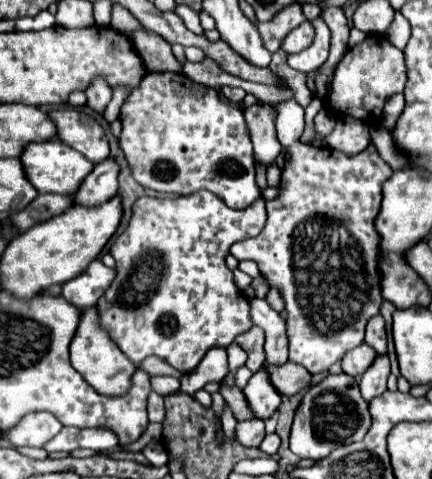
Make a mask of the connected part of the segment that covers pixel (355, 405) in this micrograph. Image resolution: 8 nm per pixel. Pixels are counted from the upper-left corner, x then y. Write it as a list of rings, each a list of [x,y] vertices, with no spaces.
[[[328,374],[322,382],[310,386],[302,396],[292,424],[290,450],[298,458],[320,460],[342,444],[362,440],[370,426],[372,420],[368,412],[368,402],[362,400],[358,382],[348,374]]]

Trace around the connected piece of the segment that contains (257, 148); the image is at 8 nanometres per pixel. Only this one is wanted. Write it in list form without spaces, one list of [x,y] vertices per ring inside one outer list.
[[[254,104],[244,110],[246,118],[246,128],[252,138],[252,148],[256,162],[262,166],[274,164],[278,154],[282,152],[280,142],[276,140],[276,128],[274,128],[274,112],[270,106]]]

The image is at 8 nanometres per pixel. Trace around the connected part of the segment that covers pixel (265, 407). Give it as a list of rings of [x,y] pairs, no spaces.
[[[260,368],[250,382],[246,384],[246,388],[242,390],[246,400],[248,400],[248,408],[254,414],[254,418],[258,420],[268,420],[272,418],[274,410],[280,406],[282,398],[276,392],[276,388],[272,388],[270,380],[268,380],[268,372],[264,368]]]

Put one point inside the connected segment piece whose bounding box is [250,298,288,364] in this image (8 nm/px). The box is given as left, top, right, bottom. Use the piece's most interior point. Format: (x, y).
(276, 346)

